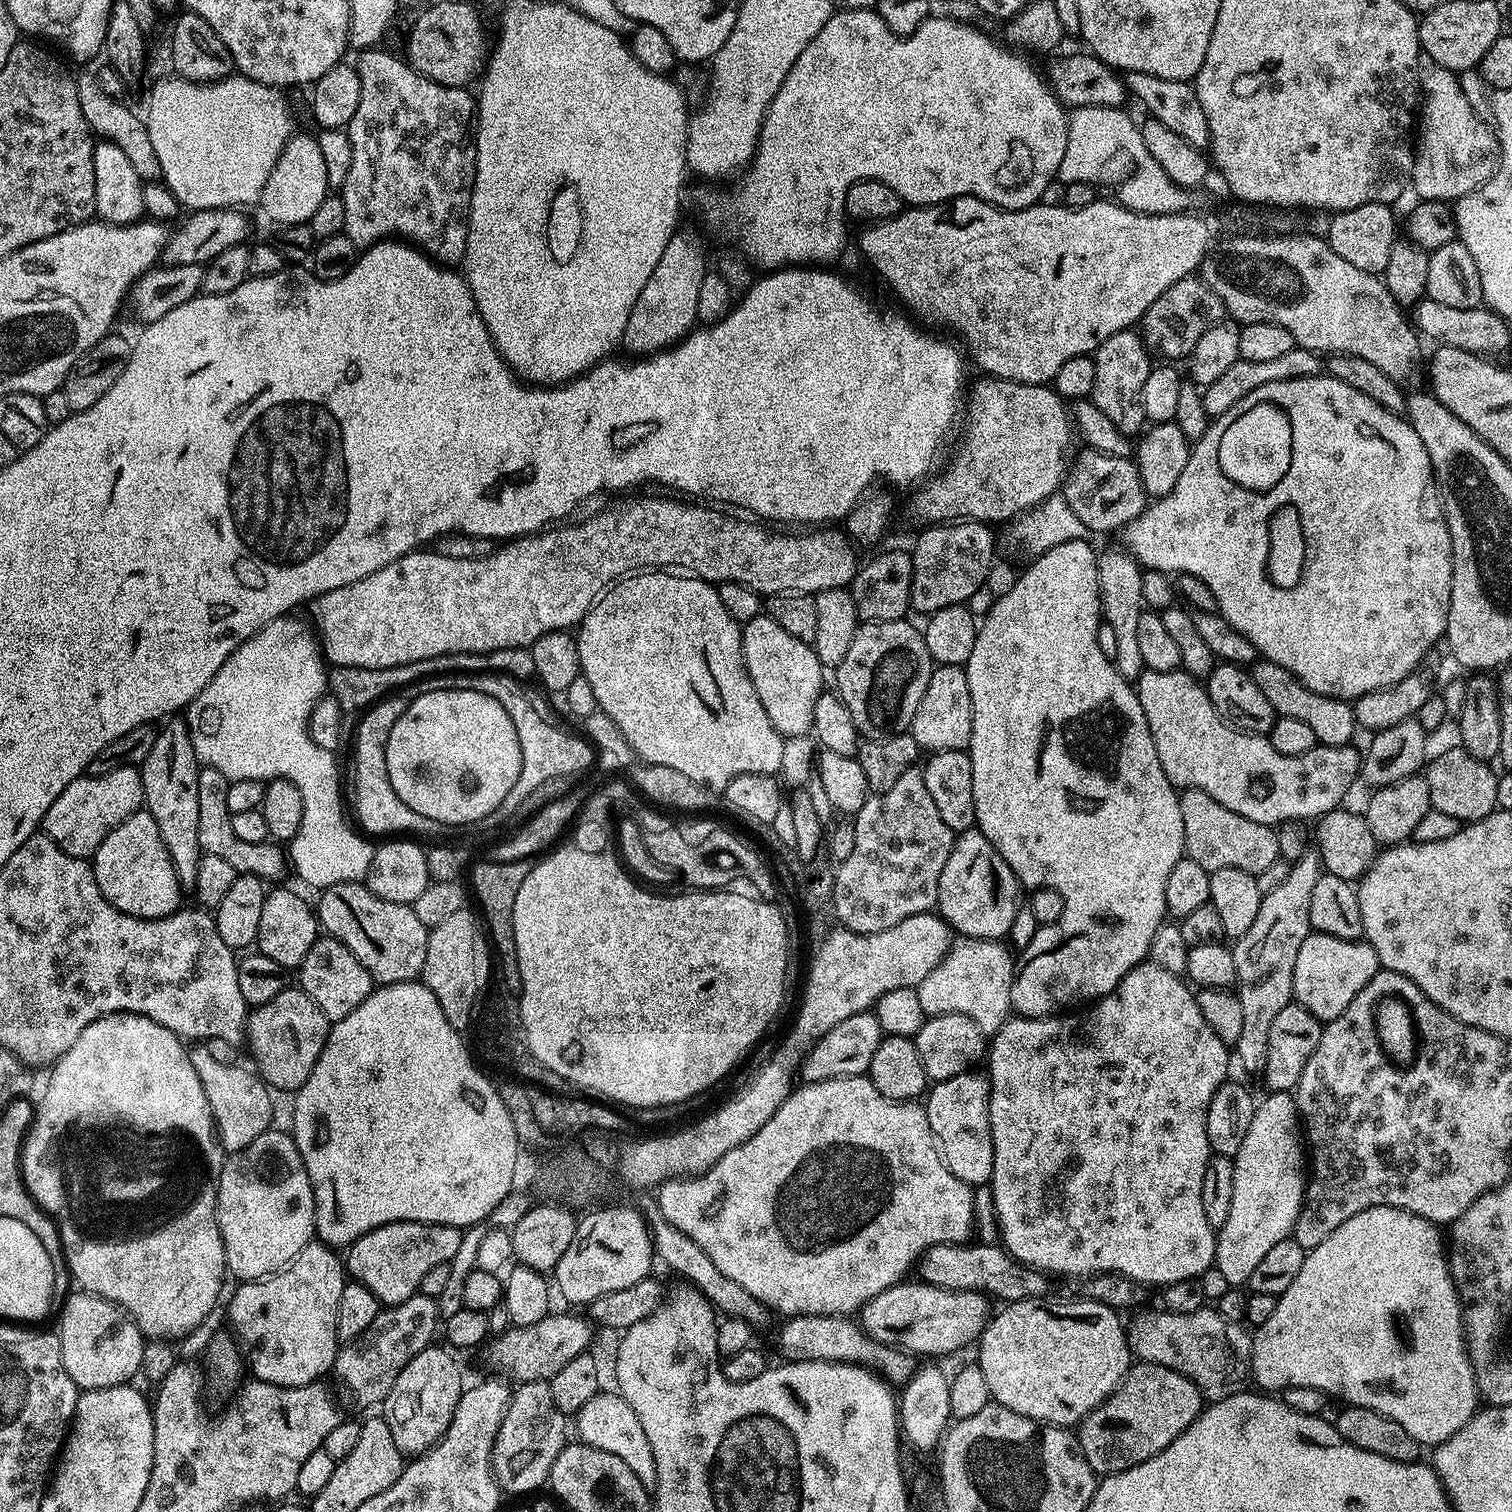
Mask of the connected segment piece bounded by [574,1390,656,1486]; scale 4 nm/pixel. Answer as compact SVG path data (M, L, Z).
M601 1390L597 1396L590 1398L586 1406L575 1412L576 1436L581 1444L606 1450L606 1454L614 1454L614 1458L622 1458L630 1470L640 1479L645 1486L656 1483L656 1467L654 1466L654 1454L650 1450L650 1442L646 1442L646 1434L642 1434L642 1424L638 1422L638 1416L630 1410L625 1400L612 1390Z

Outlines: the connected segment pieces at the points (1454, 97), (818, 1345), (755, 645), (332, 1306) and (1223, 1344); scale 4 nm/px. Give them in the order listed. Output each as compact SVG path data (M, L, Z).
M1422 54L1419 58L1419 72L1422 97L1420 103L1420 123L1418 126L1418 146L1419 149L1421 146L1422 154L1417 153L1415 155L1412 165L1411 187L1413 193L1416 192L1417 199L1455 202L1466 194L1478 190L1499 170L1502 159L1500 140L1496 137L1493 125L1485 117L1484 121L1475 112L1472 106L1473 101L1468 96L1457 73L1442 67L1426 54Z
M790 1316L783 1321L780 1333L776 1336L776 1348L788 1362L834 1362L835 1364L859 1364L875 1370L893 1386L907 1384L914 1371L914 1360L907 1352L891 1348L871 1340L855 1319L848 1316Z
M761 614L743 625L744 665L754 690L770 714L770 722L781 736L798 736L812 732L814 706L825 691L825 665L821 664L815 647L809 641L794 638L790 630L782 630L771 616Z
M313 1242L306 1245L296 1255L288 1267L274 1276L262 1280L249 1280L239 1285L240 1289L228 1300L228 1324L238 1351L252 1367L251 1375L257 1380L265 1380L283 1388L315 1384L336 1366L338 1337L336 1315L338 1298L346 1283L346 1268L335 1251L326 1244Z
M1205 1306L1194 1310L1194 1314L1174 1314L1167 1310L1152 1312L1141 1320L1127 1325L1128 1347L1137 1361L1166 1366L1194 1382L1205 1401L1230 1398L1249 1387L1252 1374L1252 1336L1244 1333L1243 1323L1227 1320L1215 1307Z

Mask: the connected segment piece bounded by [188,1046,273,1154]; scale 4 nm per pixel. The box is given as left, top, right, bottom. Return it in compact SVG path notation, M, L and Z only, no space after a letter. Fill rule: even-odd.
M206 1046L193 1047L188 1057L194 1071L198 1073L198 1082L202 1082L202 1090L206 1090L206 1102L210 1102L212 1119L216 1122L216 1134L225 1153L240 1152L250 1146L254 1138L269 1131L273 1093L255 1071L247 1072L246 1069L240 1068L239 1063L216 1061Z

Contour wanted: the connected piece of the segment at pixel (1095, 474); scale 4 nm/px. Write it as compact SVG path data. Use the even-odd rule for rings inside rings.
M1093 450L1077 455L1064 481L1062 494L1074 506L1074 514L1082 518L1089 533L1119 533L1130 522L1143 514L1150 503L1140 470L1127 456L1111 456Z

